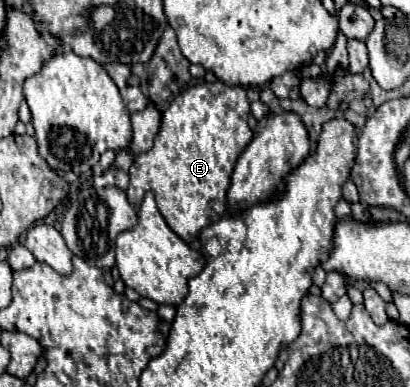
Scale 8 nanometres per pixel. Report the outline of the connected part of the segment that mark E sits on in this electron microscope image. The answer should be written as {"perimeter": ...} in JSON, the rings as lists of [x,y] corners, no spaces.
{"perimeter":[[[220,80],[213,83],[201,81],[196,85],[193,85],[193,87],[185,89],[183,93],[179,93],[179,95],[175,97],[175,101],[167,107],[167,111],[163,111],[163,115],[161,115],[161,129],[159,129],[159,133],[157,133],[157,137],[155,137],[155,145],[153,145],[147,153],[141,153],[141,155],[134,160],[133,165],[129,169],[129,185],[127,188],[127,199],[129,199],[129,203],[135,205],[135,207],[141,205],[141,201],[143,201],[143,193],[151,191],[151,193],[155,195],[157,207],[159,207],[161,215],[165,217],[167,225],[169,225],[169,227],[171,227],[171,229],[173,229],[183,241],[187,241],[187,243],[195,241],[195,239],[199,237],[199,233],[201,233],[203,227],[207,227],[207,225],[219,221],[219,217],[223,217],[223,215],[227,213],[227,197],[225,197],[225,195],[227,195],[227,189],[229,189],[229,179],[231,179],[231,173],[233,173],[235,161],[237,161],[237,157],[241,155],[241,151],[247,147],[247,143],[253,139],[253,131],[251,131],[251,127],[249,127],[249,117],[247,117],[247,115],[249,115],[249,101],[247,101],[245,89],[239,87],[239,85],[227,87],[227,85],[223,85],[223,82]]]}

